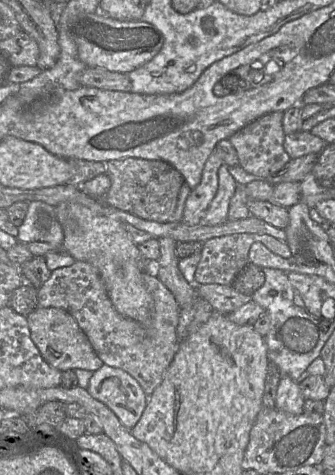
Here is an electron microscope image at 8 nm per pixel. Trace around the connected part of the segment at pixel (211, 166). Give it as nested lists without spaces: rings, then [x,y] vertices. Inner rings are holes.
[[[214,150],[208,157],[200,183],[186,199],[182,222],[189,226],[202,223],[203,215],[215,197],[218,189],[218,170],[223,164],[222,158]]]

